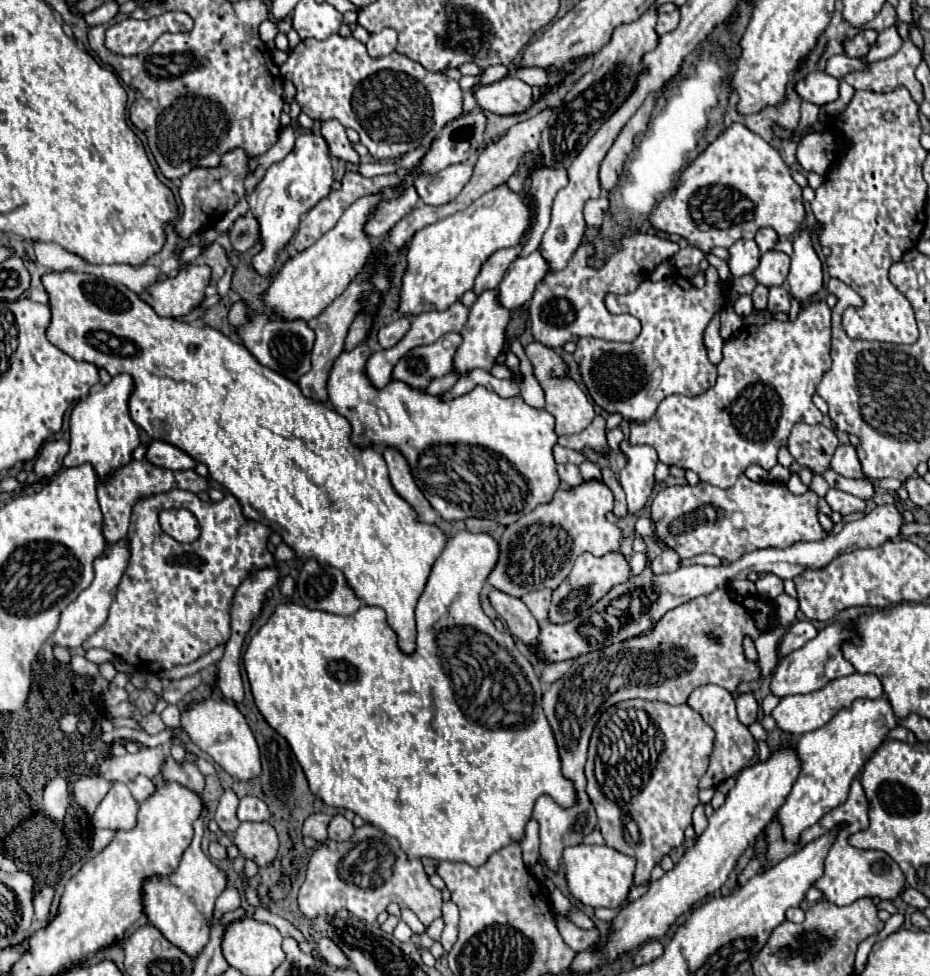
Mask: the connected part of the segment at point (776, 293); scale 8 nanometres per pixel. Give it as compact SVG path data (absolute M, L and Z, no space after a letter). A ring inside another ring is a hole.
M783 286L769 288L769 312L787 312L789 310L789 294Z

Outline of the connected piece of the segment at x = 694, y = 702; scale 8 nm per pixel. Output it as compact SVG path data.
M699 686L691 692L687 704L699 712L703 716L703 720L715 730L715 748L713 748L713 756L711 756L711 764L705 772L705 776L699 780L699 788L717 788L721 782L725 782L729 776L735 776L741 772L743 766L747 766L751 762L751 758L755 756L755 738L751 736L751 732L747 730L747 726L743 726L737 718L737 710L735 710L735 698L729 690L721 688L721 686Z

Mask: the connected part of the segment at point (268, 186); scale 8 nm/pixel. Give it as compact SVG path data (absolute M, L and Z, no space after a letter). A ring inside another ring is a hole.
M299 134L293 150L281 162L275 162L267 168L263 180L249 196L249 206L253 216L261 224L263 238L263 250L253 258L253 268L259 274L271 272L273 264L277 262L277 252L289 244L293 232L301 222L301 216L307 214L309 208L313 208L321 198L325 198L331 192L331 184L331 156L329 146L321 134Z

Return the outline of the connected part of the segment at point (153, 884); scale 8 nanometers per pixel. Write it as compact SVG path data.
M197 820L197 822L199 822L199 828L195 830L191 846L185 850L185 854L179 862L179 868L169 876L151 878L143 886L143 892L145 892L143 904L145 904L145 912L147 912L149 922L157 930L161 930L161 934L169 942L173 942L177 948L181 948L191 958L199 950L203 950L203 946L207 944L213 904L215 904L215 898L225 888L225 872L219 870L201 850L201 826L203 826L203 822L201 820Z

